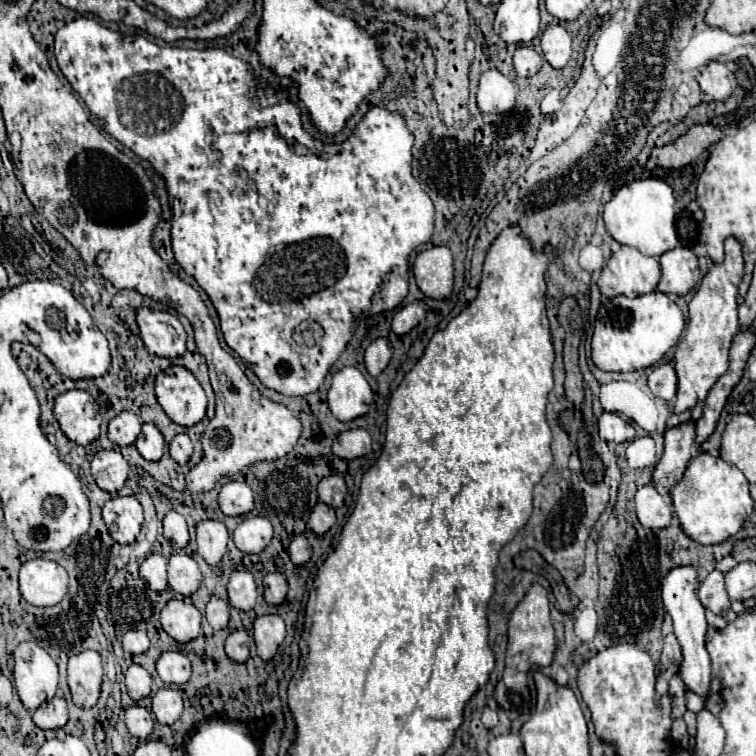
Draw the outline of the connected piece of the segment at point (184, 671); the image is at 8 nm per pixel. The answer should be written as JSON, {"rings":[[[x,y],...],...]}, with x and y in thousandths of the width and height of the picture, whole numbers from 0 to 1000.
{"rings":[[[217,862],[206,876],[206,886],[220,905],[246,905],[251,899],[251,873],[238,862]]]}

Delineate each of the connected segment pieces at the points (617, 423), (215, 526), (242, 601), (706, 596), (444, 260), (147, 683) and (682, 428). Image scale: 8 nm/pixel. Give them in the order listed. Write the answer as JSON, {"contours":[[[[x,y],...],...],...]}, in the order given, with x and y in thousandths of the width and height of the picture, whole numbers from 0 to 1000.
{"contours":[[[[799,545],[791,556],[791,569],[794,569],[794,579],[802,582],[802,585],[812,585],[812,587],[820,587],[820,585],[831,585],[839,579],[841,569],[833,558],[823,556],[817,548],[812,545]]],[[[270,688],[259,696],[259,720],[262,733],[278,746],[291,746],[294,735],[299,733],[299,717],[302,717],[302,701],[294,690],[286,688]]],[[[310,757],[302,770],[302,791],[312,807],[328,810],[336,804],[341,780],[331,757]]],[[[942,754],[923,778],[923,791],[931,802],[937,802],[944,812],[955,812],[966,804],[966,791],[958,778],[958,757]]],[[[571,325],[556,333],[545,349],[556,386],[571,397],[587,397],[598,389],[601,354],[598,333],[590,325]]],[[[175,878],[169,886],[167,886],[167,910],[169,910],[169,918],[175,926],[185,926],[190,921],[198,918],[198,907],[201,907],[201,897],[198,892],[183,881],[183,878]]],[[[907,556],[878,574],[878,601],[862,624],[862,640],[876,656],[886,656],[886,648],[902,635],[902,627],[921,598],[918,563],[915,556]]]]}

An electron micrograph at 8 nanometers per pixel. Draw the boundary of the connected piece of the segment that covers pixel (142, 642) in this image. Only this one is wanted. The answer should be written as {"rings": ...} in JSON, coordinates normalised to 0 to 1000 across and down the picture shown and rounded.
{"rings":[[[172,833],[164,839],[161,844],[161,854],[164,854],[164,862],[167,865],[190,865],[198,854],[196,849],[196,841],[193,836],[185,836],[185,833]]]}

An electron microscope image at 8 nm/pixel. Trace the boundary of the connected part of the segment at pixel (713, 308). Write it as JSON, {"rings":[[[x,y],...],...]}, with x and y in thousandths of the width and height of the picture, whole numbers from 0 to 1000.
{"rings":[[[963,315],[958,347],[939,352],[915,399],[910,402],[913,415],[910,415],[907,442],[897,450],[894,468],[892,468],[892,489],[897,497],[892,548],[902,548],[918,540],[923,532],[931,532],[939,513],[963,489],[963,463],[966,463],[968,447],[979,434],[974,389],[976,389],[976,376],[981,370],[981,360],[984,360],[981,323],[974,315]]]}

